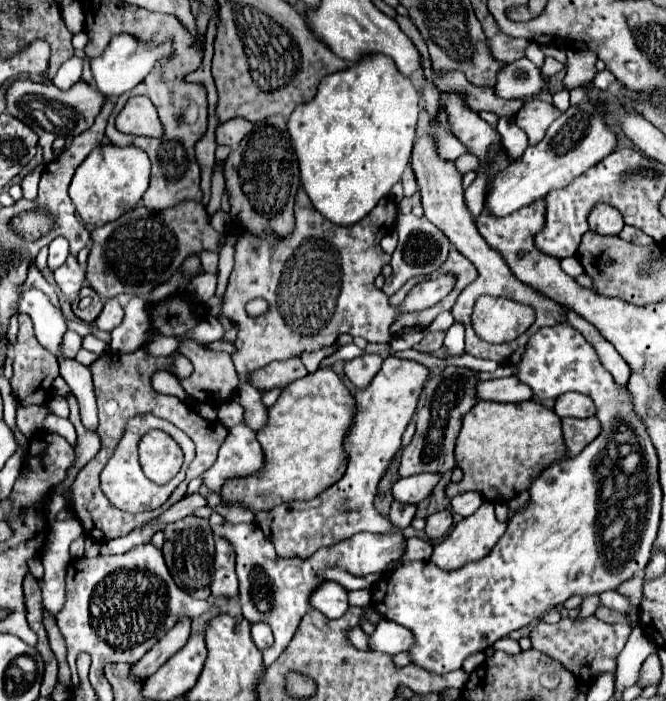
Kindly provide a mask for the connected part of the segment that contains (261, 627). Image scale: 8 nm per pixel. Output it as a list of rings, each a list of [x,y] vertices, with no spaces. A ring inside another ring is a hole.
[[[252,624],[252,640],[258,650],[270,648],[270,644],[274,644],[274,636],[270,632],[270,626],[268,624]]]

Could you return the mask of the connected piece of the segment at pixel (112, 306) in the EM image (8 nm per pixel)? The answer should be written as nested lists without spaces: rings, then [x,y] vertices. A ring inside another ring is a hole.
[[[110,298],[110,300],[106,300],[100,316],[96,318],[96,326],[104,332],[112,332],[122,322],[122,316],[124,316],[122,306],[118,304],[116,298]]]

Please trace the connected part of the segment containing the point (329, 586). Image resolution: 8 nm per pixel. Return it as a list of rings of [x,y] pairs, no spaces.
[[[326,582],[312,596],[312,606],[326,614],[328,618],[340,618],[350,608],[348,590],[336,582]]]

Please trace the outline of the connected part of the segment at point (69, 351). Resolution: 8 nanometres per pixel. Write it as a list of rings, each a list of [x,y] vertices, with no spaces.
[[[66,332],[64,334],[64,340],[60,344],[58,356],[60,358],[74,358],[76,352],[80,350],[80,344],[82,344],[82,336],[78,336],[76,332]]]

